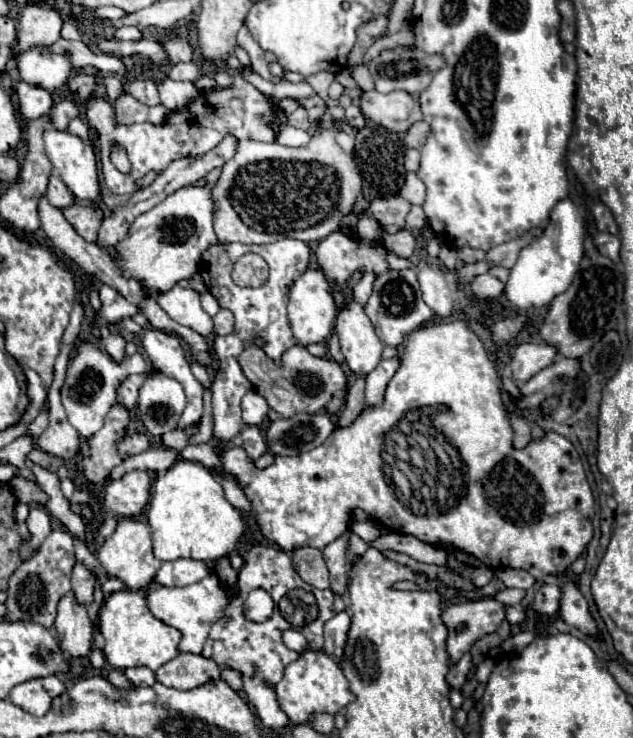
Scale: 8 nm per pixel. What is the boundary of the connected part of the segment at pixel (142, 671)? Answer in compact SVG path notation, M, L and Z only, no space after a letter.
M132 667L132 669L124 669L126 679L136 685L136 687L150 687L156 683L156 675L152 669L148 667Z

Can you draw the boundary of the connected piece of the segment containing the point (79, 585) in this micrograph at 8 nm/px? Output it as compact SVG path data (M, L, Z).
M76 563L72 571L72 591L76 595L76 601L80 605L90 605L92 603L92 593L94 593L94 575L82 565Z

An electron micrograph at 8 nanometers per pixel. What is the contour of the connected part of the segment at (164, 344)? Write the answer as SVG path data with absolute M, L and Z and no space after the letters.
M148 329L142 337L142 347L152 361L152 365L178 379L180 385L186 391L186 409L178 421L180 429L186 429L190 425L196 425L202 417L202 391L204 387L198 383L198 379L190 371L190 361L186 357L186 347L182 339L174 333L166 333L160 329Z

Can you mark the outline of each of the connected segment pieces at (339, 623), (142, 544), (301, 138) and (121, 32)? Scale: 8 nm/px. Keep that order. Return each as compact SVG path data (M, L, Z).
M346 611L334 615L326 625L324 625L324 651L330 657L342 657L344 645L346 645L346 635L350 629L350 615Z
M120 519L114 535L108 537L98 549L98 561L110 577L120 579L132 591L148 587L154 581L158 567L162 567L162 561L158 561L152 553L150 527L140 519Z
M286 125L278 137L278 143L282 145L288 145L288 147L304 147L306 143L310 141L310 135L302 129L296 129L296 127L290 127Z
M120 27L116 31L116 37L118 39L128 39L128 41L140 41L140 39L144 39L144 33L138 27Z

